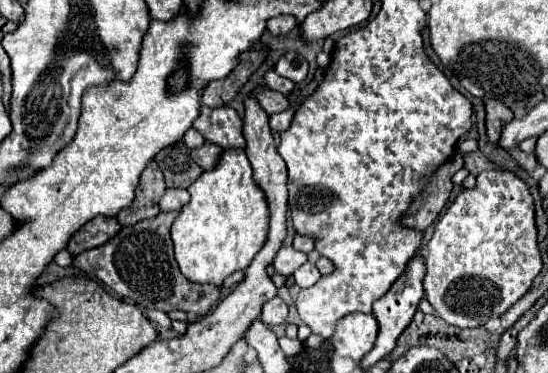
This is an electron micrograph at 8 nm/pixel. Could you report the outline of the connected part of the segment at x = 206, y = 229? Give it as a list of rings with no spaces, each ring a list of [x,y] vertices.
[[[240,148],[222,150],[218,164],[202,172],[188,188],[190,204],[172,224],[174,256],[180,272],[198,284],[222,284],[236,270],[246,270],[268,240],[268,200],[252,178],[250,162]]]

